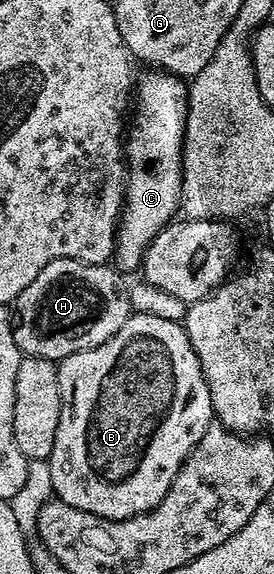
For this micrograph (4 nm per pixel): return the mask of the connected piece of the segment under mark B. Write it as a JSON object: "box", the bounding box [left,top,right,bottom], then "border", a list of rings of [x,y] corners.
{"box":[49,313,215,519],"border":[[[132,313],[128,317],[128,321],[124,321],[124,325],[120,325],[120,333],[116,333],[108,341],[104,341],[104,345],[100,345],[96,349],[88,349],[87,351],[72,353],[68,357],[64,357],[58,363],[58,380],[60,381],[60,401],[62,402],[60,405],[60,425],[56,425],[56,441],[52,445],[52,453],[49,458],[50,468],[52,469],[54,495],[76,509],[84,509],[84,513],[96,513],[96,517],[104,517],[105,519],[131,519],[134,515],[142,515],[146,511],[151,511],[153,507],[158,505],[160,501],[164,499],[164,493],[168,493],[172,481],[176,481],[176,473],[180,473],[180,469],[184,465],[188,453],[192,453],[192,449],[196,449],[200,437],[204,437],[204,433],[210,428],[211,422],[215,418],[212,397],[210,396],[210,390],[208,389],[208,381],[204,377],[202,366],[196,357],[196,349],[192,347],[192,341],[186,332],[185,326],[176,321],[168,321],[168,317],[152,317],[152,313]]]}

